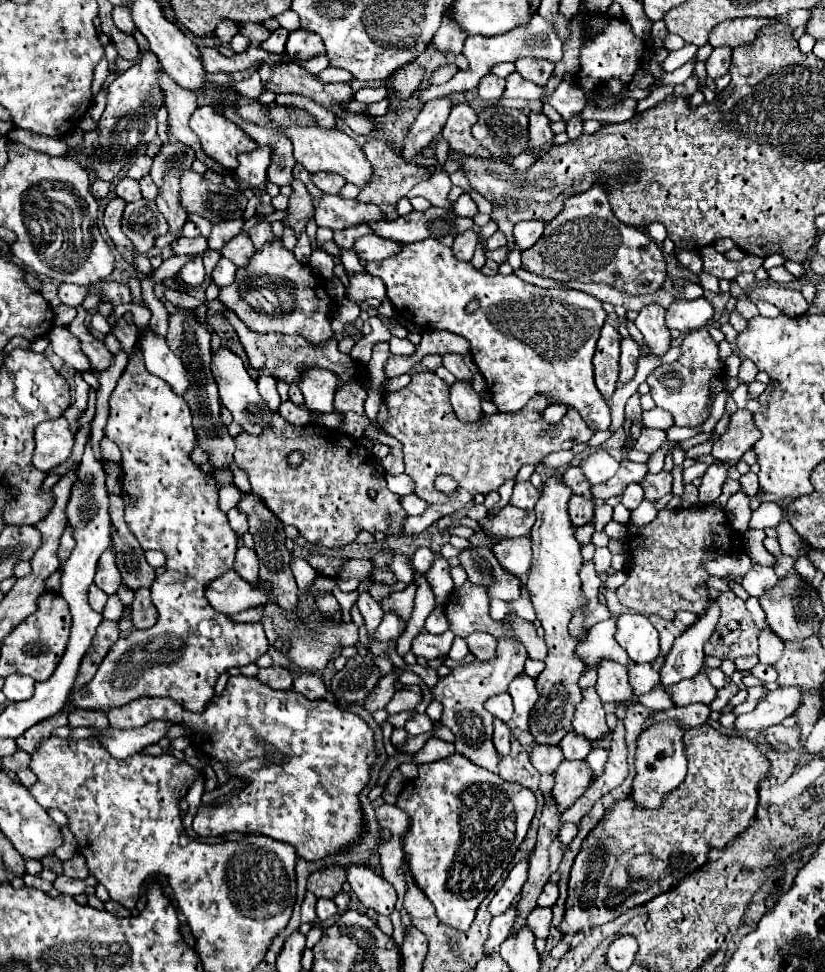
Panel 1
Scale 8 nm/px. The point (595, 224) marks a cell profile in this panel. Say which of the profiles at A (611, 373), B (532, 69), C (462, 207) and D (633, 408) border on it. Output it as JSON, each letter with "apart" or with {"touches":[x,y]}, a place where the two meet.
{"A":"apart","B":"apart","C":"apart","D":"apart"}

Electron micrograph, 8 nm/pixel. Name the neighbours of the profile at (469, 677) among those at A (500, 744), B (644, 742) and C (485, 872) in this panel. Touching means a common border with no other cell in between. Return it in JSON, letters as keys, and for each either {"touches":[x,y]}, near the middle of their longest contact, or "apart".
{"A":{"touches":[492,741]},"B":"apart","C":{"touches":[475,763]}}

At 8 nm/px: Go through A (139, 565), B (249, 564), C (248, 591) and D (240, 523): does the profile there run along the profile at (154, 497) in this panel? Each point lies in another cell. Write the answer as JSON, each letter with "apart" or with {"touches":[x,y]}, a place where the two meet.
{"A":{"touches":[128,527]},"B":{"touches":[234,558]},"C":{"touches":[207,598]},"D":{"touches":[231,526]}}

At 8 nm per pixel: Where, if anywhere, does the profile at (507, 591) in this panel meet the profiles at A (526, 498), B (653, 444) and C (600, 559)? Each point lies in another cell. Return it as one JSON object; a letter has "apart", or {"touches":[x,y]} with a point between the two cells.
{"A":"apart","B":"apart","C":"apart"}

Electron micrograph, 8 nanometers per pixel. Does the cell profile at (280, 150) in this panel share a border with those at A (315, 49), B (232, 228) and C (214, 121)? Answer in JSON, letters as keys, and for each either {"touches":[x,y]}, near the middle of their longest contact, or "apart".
{"A":"apart","B":"apart","C":{"touches":[241,129]}}

